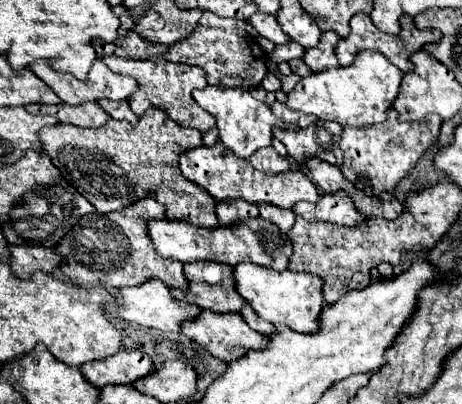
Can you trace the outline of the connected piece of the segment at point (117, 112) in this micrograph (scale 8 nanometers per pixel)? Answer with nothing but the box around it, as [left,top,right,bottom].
[96,98,138,124]

